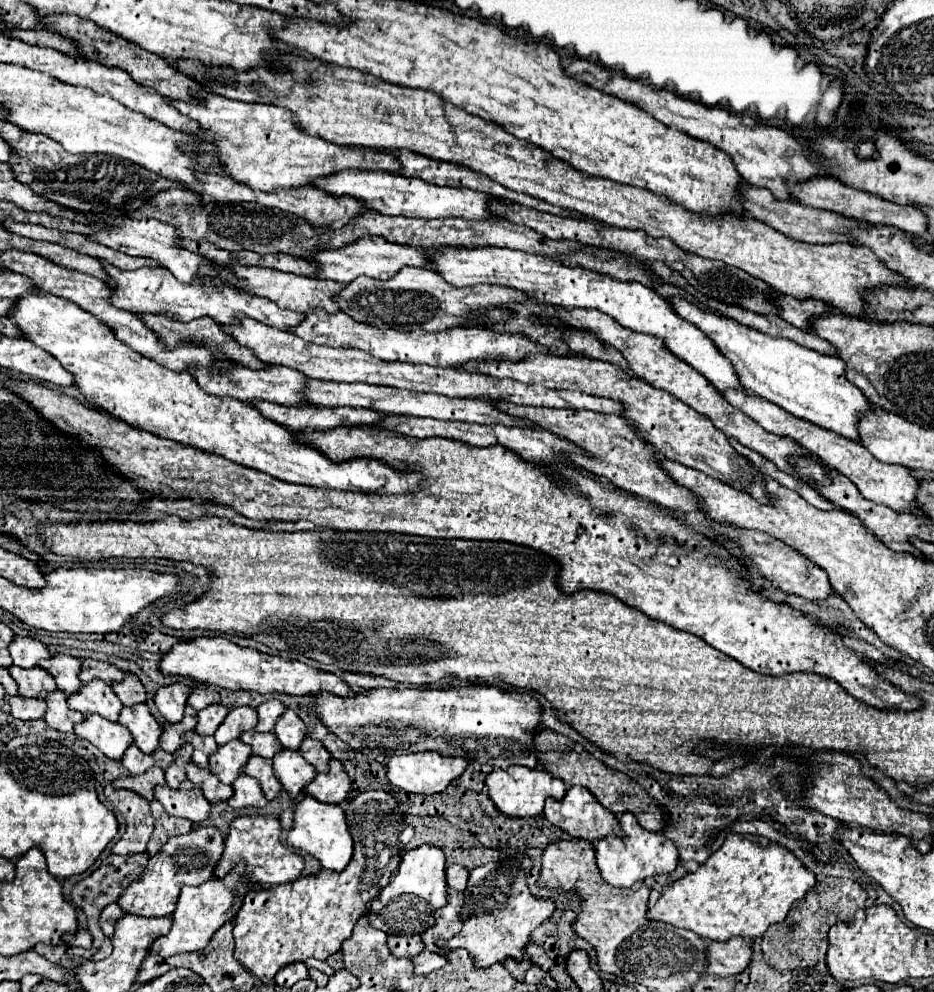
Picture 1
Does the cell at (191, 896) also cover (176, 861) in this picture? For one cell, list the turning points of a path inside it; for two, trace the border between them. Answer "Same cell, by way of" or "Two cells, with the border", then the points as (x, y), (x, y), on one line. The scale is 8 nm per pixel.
Two cells, with the border (171, 916), (175, 911), (181, 890), (185, 886), (200, 886), (213, 878)

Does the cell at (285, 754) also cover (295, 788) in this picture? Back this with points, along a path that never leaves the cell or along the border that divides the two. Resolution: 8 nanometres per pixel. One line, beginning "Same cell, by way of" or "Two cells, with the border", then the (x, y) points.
Same cell, by way of (293, 788)

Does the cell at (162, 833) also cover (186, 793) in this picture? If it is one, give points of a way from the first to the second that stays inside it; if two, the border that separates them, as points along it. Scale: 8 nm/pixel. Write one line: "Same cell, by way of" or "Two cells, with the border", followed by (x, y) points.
Two cells, with the border (154, 798), (162, 804), (162, 807), (170, 815), (183, 817), (193, 822)

